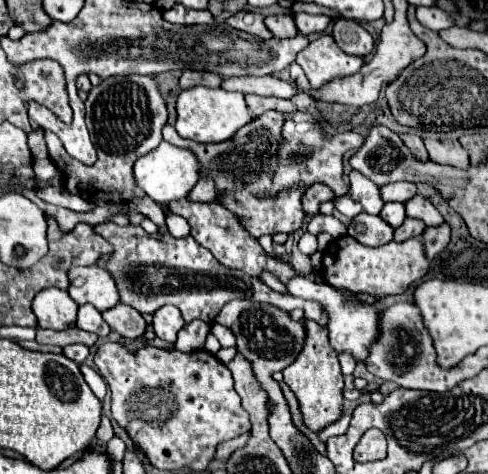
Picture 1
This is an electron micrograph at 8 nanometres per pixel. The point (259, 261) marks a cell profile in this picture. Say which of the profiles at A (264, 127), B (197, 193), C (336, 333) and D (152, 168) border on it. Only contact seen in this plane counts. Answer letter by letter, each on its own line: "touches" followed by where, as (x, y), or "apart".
A: touches (237, 218)
B: touches (200, 201)
C: touches (292, 278)
D: touches (176, 199)

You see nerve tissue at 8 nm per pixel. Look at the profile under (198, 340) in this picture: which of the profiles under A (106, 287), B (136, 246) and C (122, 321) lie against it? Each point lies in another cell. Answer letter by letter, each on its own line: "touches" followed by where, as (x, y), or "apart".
A: apart
B: touches (198, 318)
C: apart

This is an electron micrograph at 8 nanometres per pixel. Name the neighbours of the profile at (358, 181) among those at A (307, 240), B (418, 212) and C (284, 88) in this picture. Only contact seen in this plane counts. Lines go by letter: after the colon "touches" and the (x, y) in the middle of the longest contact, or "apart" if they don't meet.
A: apart
B: apart
C: apart

